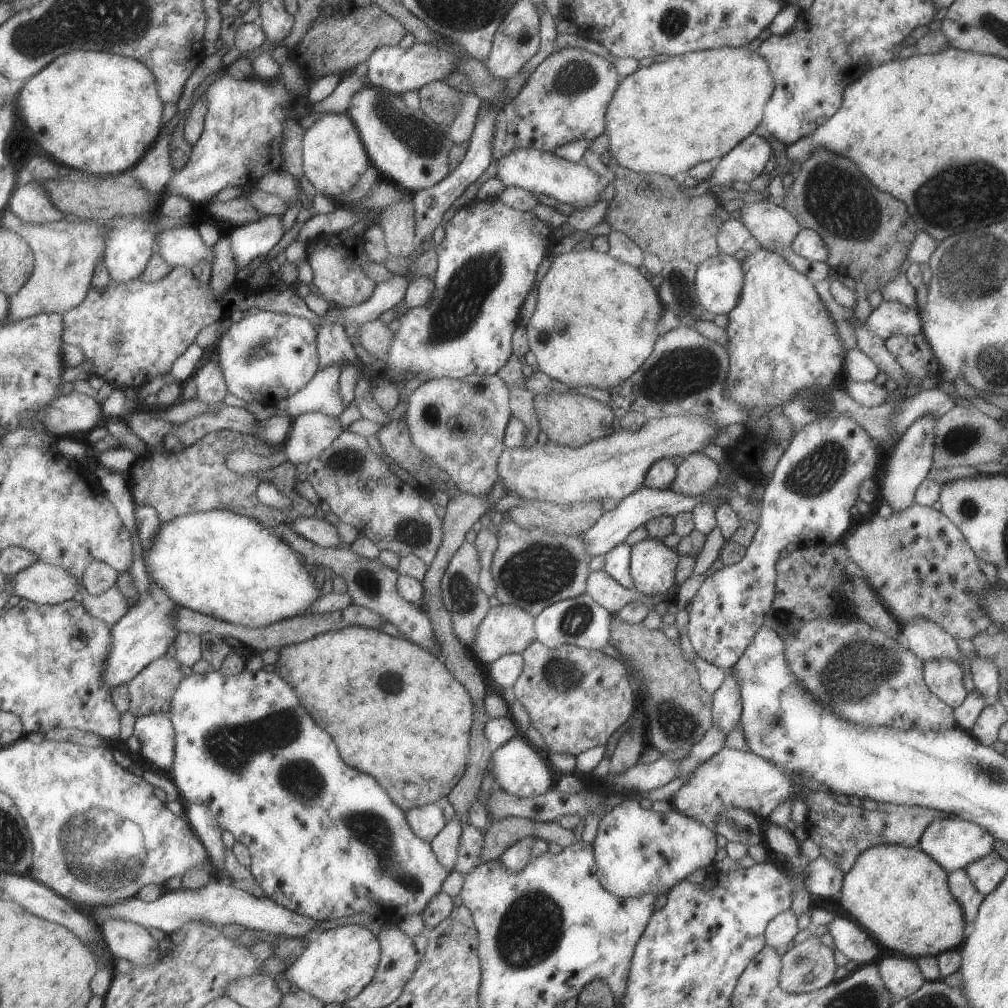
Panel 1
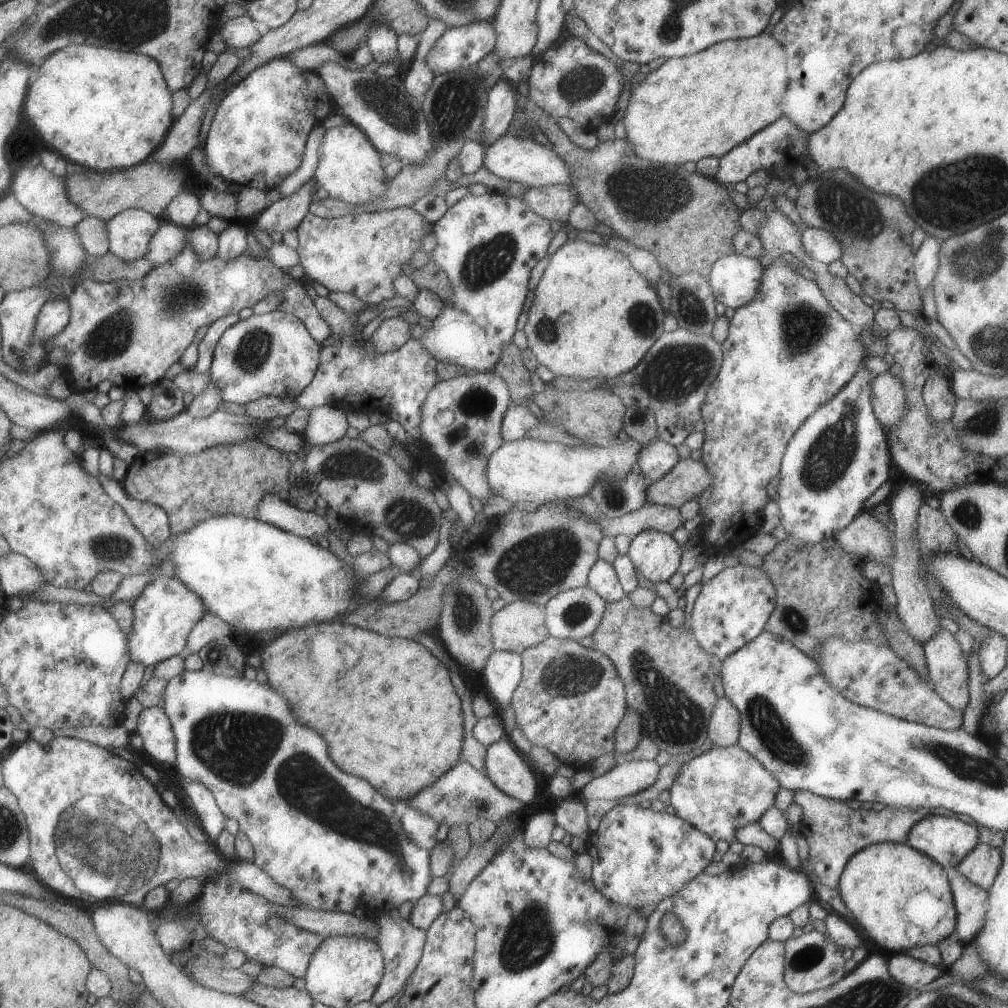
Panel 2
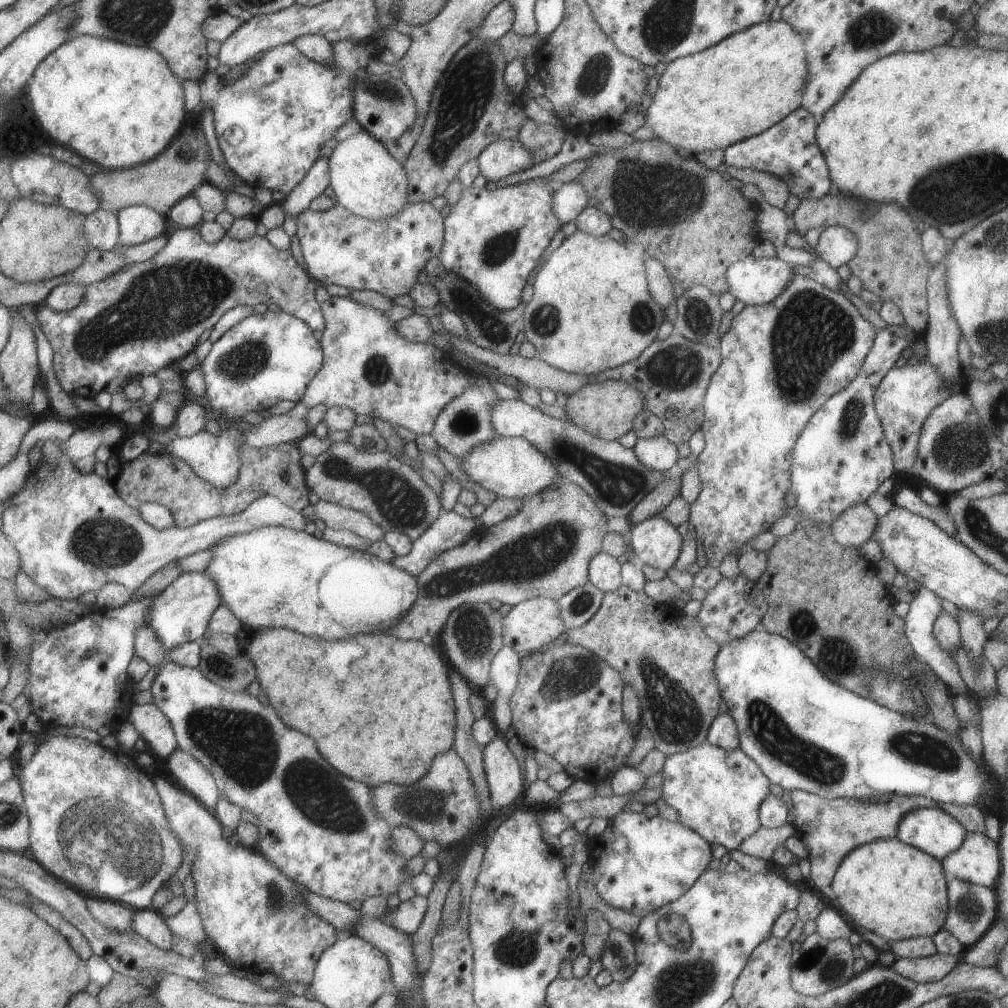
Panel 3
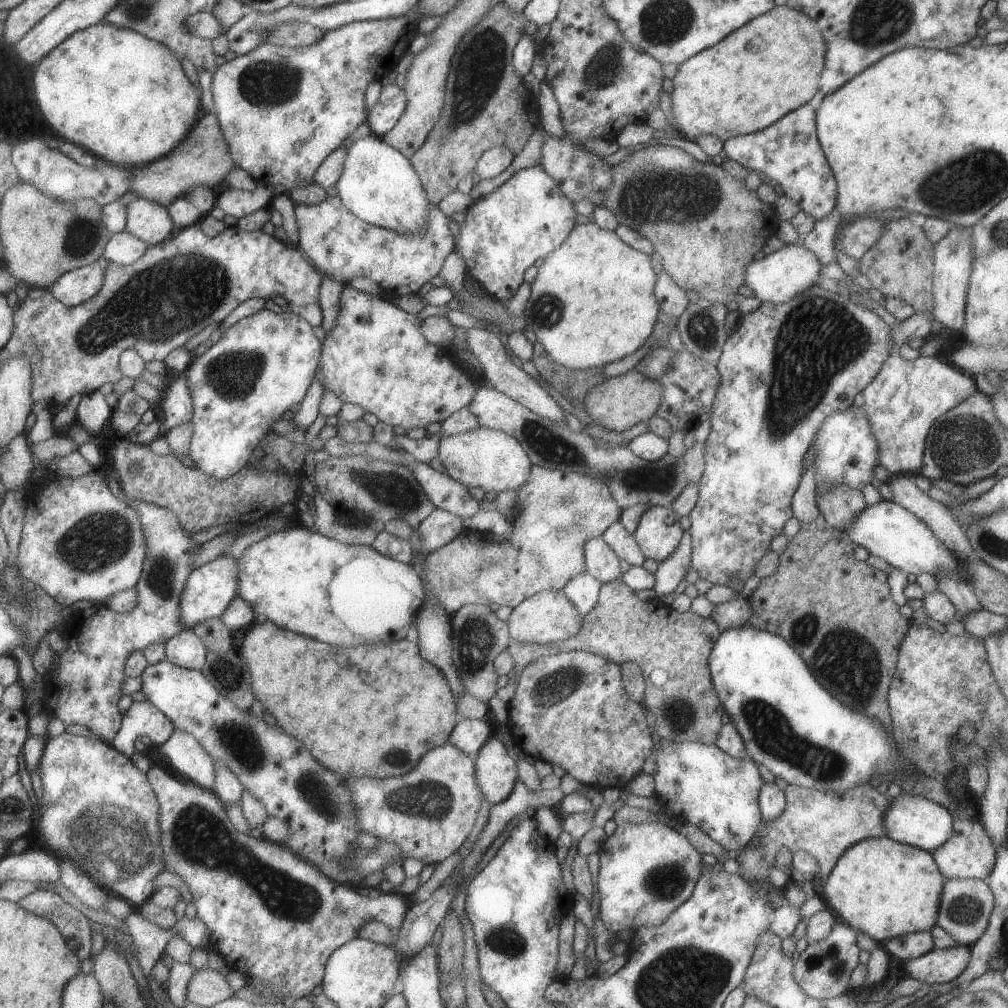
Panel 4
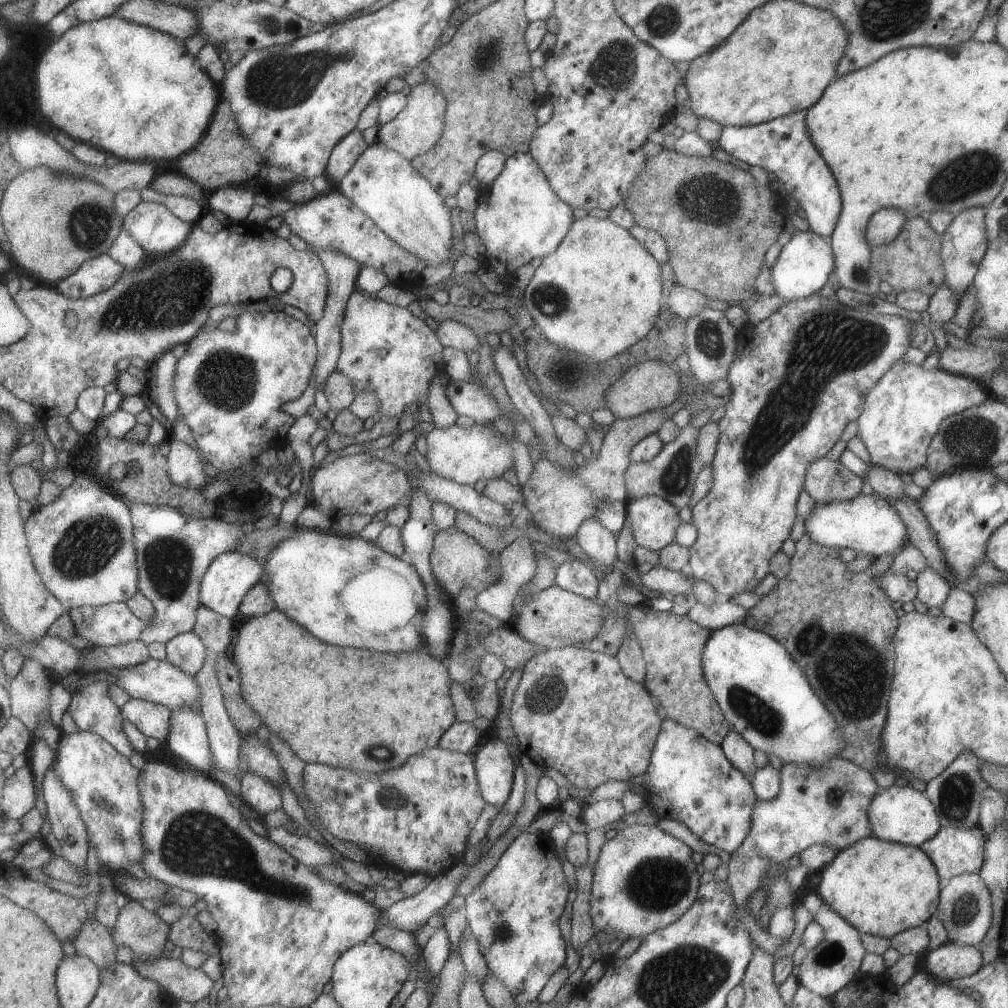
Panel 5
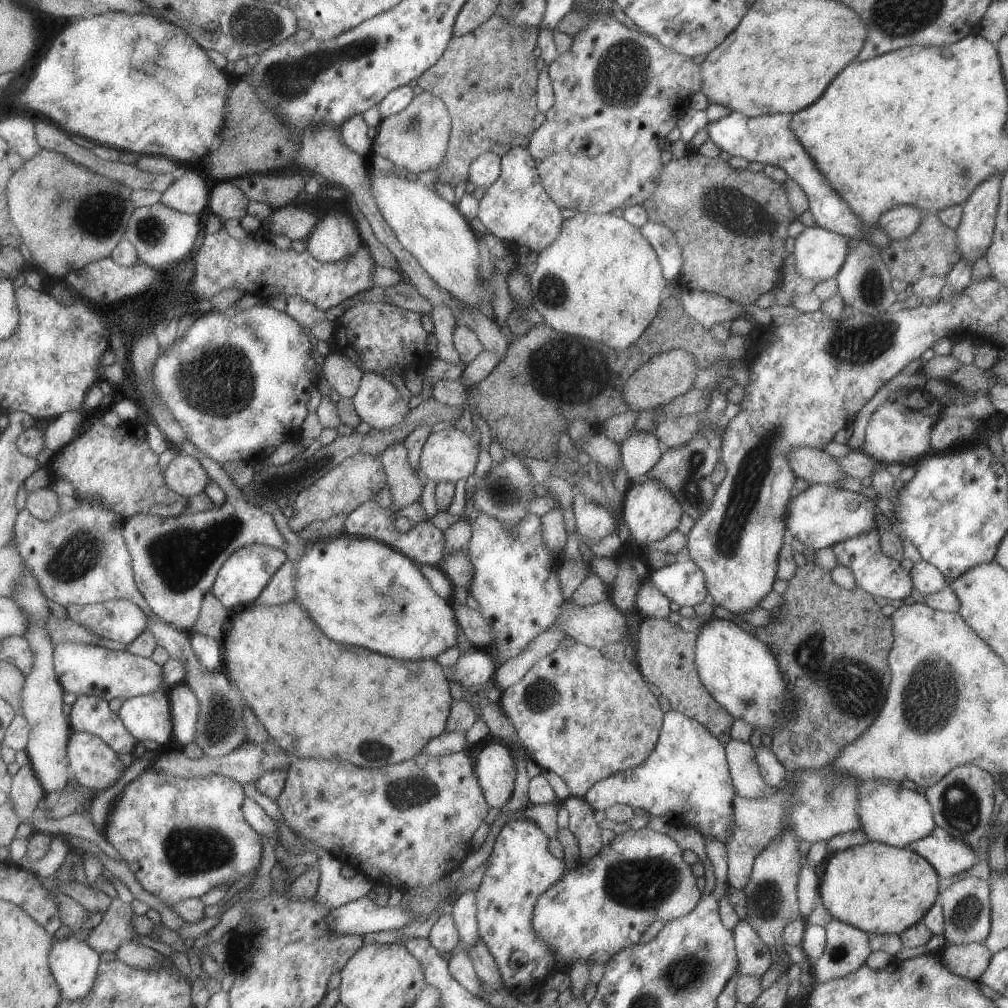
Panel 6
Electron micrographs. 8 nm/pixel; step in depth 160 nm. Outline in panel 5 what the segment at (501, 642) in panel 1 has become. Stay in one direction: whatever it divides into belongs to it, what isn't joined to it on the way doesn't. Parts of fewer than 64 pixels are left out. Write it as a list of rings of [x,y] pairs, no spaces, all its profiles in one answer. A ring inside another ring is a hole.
[[[550,586],[533,594],[516,615],[513,630],[524,640],[543,646],[545,649],[561,649],[580,642],[586,644],[601,628],[601,603],[596,599],[587,600],[567,590]]]

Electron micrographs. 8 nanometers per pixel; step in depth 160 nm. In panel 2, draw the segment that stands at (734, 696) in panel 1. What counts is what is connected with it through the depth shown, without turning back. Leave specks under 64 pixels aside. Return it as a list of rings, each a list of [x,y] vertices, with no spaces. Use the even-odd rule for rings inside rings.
[[[727,697],[717,698],[706,726],[706,735],[715,747],[738,744],[739,713]]]

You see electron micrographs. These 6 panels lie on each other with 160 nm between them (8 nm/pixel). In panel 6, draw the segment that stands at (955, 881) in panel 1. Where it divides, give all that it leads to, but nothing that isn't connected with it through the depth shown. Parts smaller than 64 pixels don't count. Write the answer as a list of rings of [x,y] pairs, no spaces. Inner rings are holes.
[[[968,876],[945,888],[941,894],[938,894],[937,901],[942,910],[945,944],[970,944],[985,941],[989,934],[991,915],[987,881]]]

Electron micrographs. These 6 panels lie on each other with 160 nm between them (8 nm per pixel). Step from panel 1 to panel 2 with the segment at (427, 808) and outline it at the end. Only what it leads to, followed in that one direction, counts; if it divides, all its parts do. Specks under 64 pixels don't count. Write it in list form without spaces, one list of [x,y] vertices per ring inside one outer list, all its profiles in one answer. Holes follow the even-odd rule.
[[[407,809],[400,810],[400,825],[405,833],[405,836],[417,848],[431,851],[437,846],[435,833],[437,824],[431,818],[419,814],[416,810]]]

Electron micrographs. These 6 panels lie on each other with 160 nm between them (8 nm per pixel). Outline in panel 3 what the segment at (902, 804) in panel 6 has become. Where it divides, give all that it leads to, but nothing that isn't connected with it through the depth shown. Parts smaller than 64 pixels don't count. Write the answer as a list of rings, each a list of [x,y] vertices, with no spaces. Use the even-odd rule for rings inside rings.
[[[939,807],[916,808],[897,823],[896,838],[941,862],[964,839],[966,830]]]

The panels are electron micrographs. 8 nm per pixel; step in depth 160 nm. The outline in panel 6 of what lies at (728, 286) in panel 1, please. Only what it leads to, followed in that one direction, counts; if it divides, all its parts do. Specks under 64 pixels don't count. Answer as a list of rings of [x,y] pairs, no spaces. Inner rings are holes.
[[[815,226],[805,228],[793,244],[793,268],[803,280],[821,284],[835,277],[847,256],[847,238]]]

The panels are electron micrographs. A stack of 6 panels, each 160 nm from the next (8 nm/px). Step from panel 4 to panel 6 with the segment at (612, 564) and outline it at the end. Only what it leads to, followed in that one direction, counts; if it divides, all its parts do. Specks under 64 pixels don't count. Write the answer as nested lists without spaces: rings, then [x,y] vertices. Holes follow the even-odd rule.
[[[573,494],[575,531],[586,542],[597,542],[615,532],[615,520],[601,506],[587,500],[583,494]]]

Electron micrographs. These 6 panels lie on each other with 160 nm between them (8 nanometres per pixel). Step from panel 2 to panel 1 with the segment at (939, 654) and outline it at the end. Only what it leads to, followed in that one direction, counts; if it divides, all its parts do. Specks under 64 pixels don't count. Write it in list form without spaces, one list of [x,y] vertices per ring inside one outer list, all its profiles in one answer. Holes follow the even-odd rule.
[[[944,658],[922,661],[927,688],[952,709],[957,708],[966,697],[961,683],[961,668],[960,663]]]

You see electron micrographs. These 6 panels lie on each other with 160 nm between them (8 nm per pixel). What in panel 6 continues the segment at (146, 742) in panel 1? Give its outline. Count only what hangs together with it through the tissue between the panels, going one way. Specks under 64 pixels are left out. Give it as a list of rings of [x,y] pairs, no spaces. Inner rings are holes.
[[[164,691],[129,698],[122,702],[117,714],[136,742],[151,740],[161,748],[171,738],[169,700]]]

